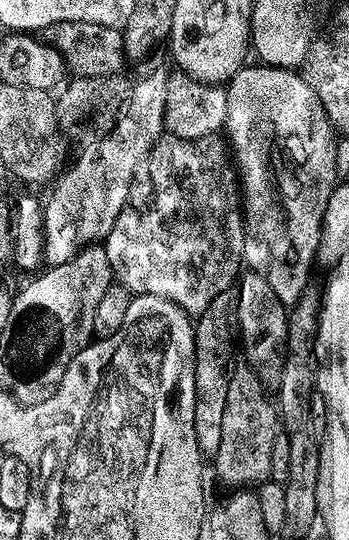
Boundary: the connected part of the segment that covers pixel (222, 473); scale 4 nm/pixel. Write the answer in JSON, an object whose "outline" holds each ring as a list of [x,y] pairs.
{"outline":[[[238,363],[237,369],[230,371],[227,376],[227,398],[223,406],[223,430],[219,430],[219,450],[211,457],[211,464],[217,471],[217,476],[233,490],[245,490],[250,486],[260,486],[270,479],[271,446],[275,446],[279,428],[279,413],[261,389],[262,379],[248,364]]]}

